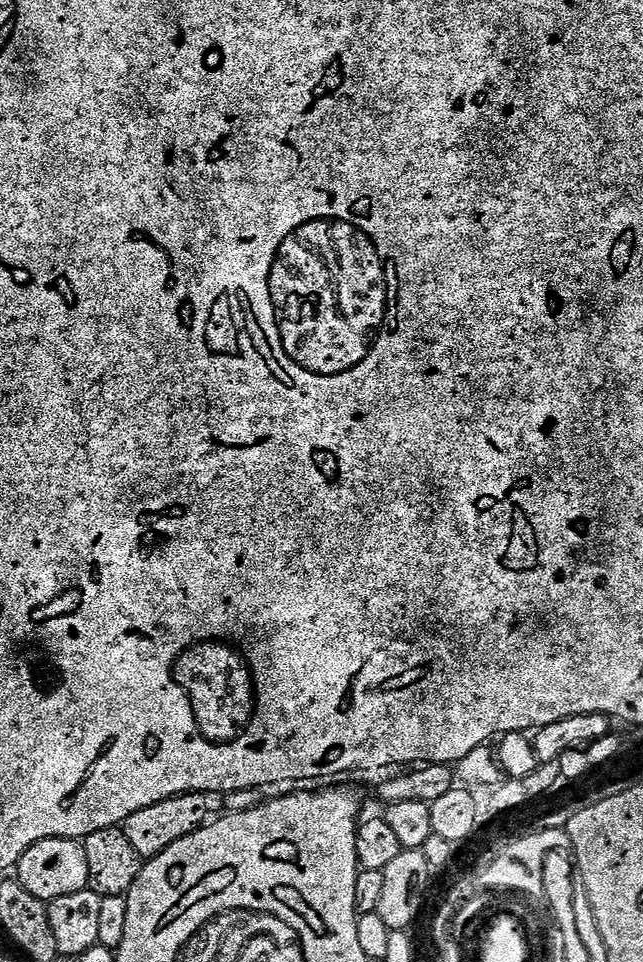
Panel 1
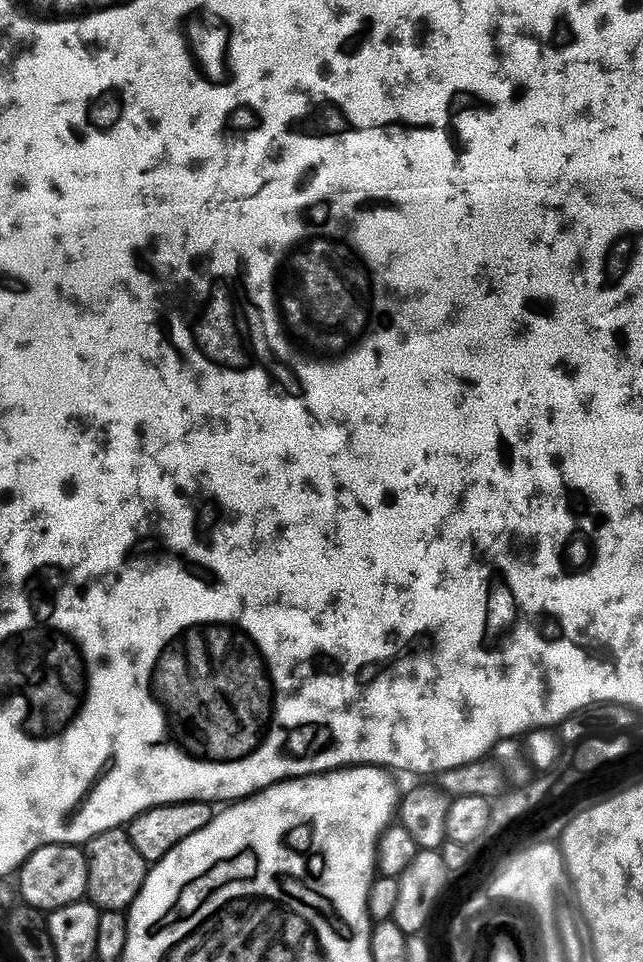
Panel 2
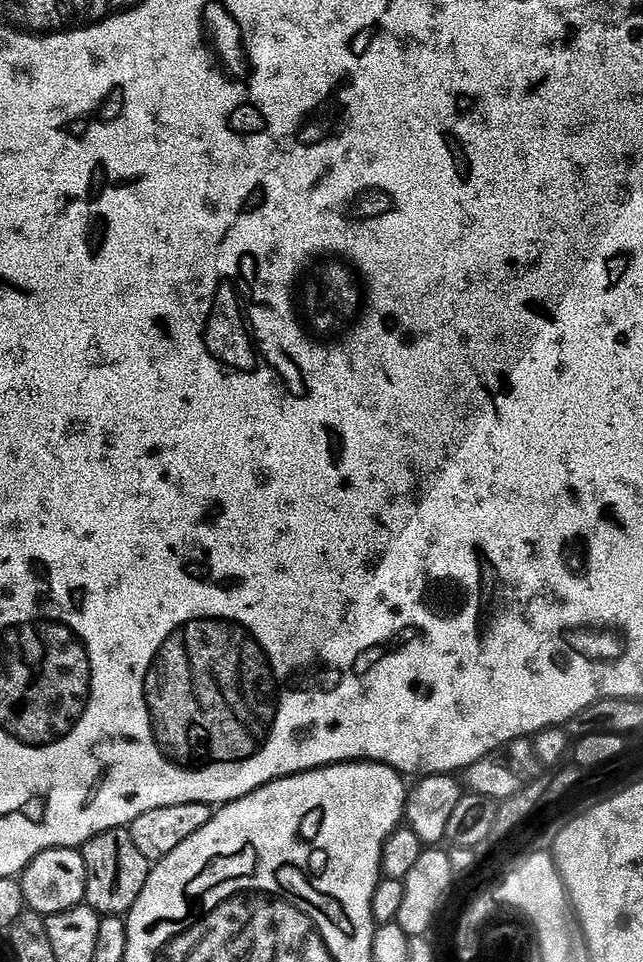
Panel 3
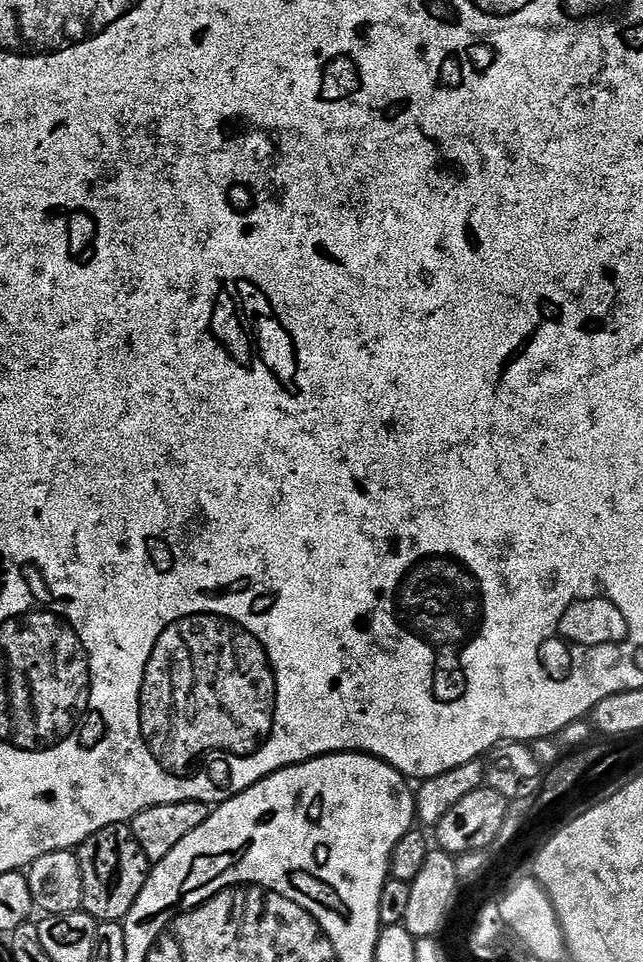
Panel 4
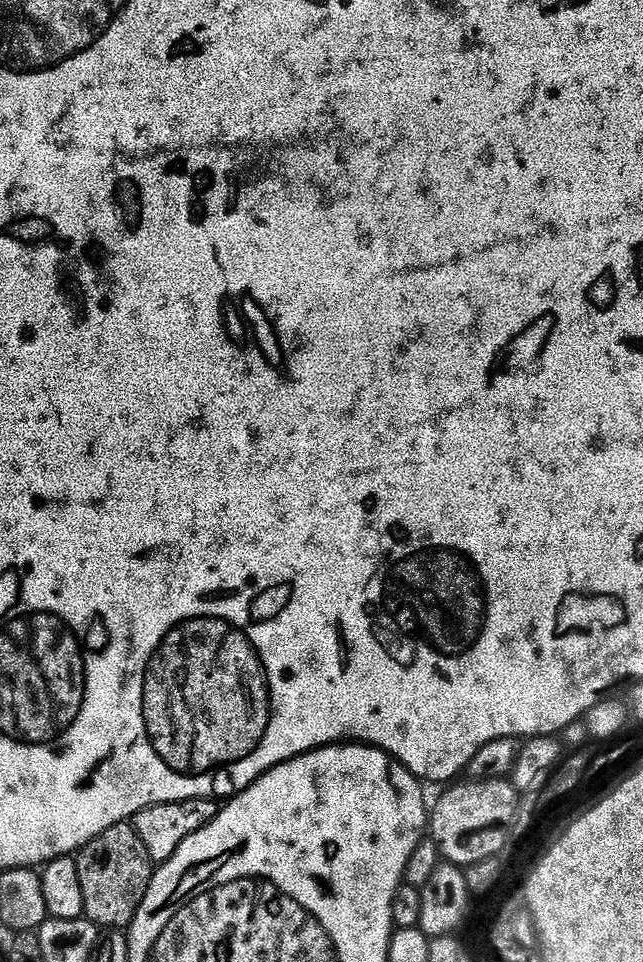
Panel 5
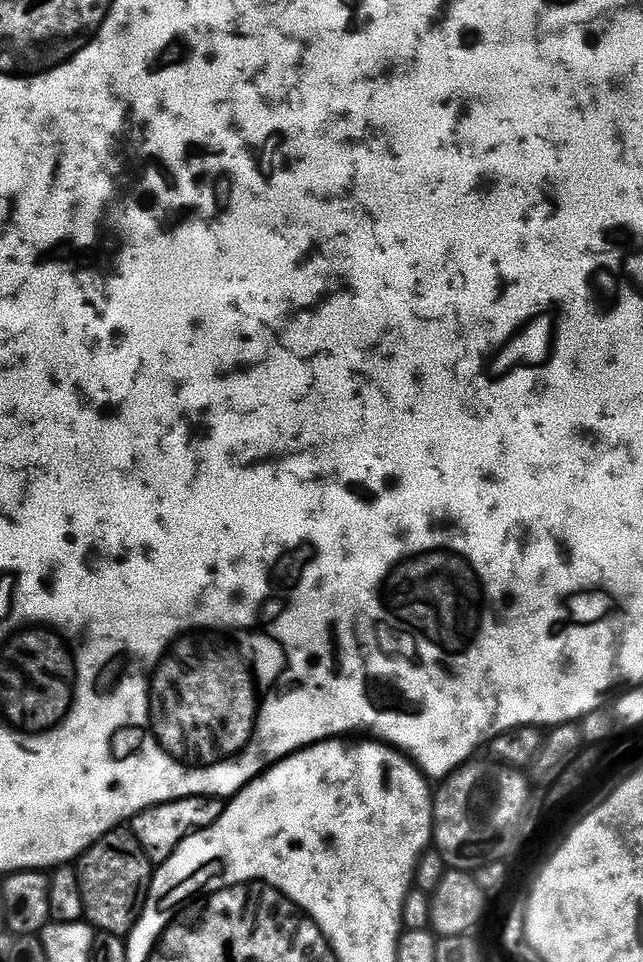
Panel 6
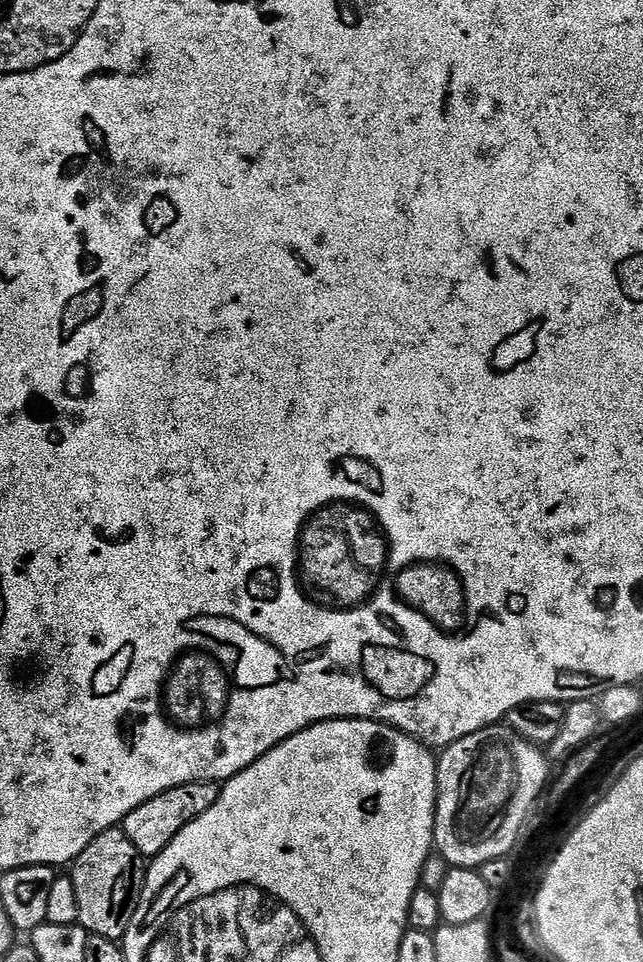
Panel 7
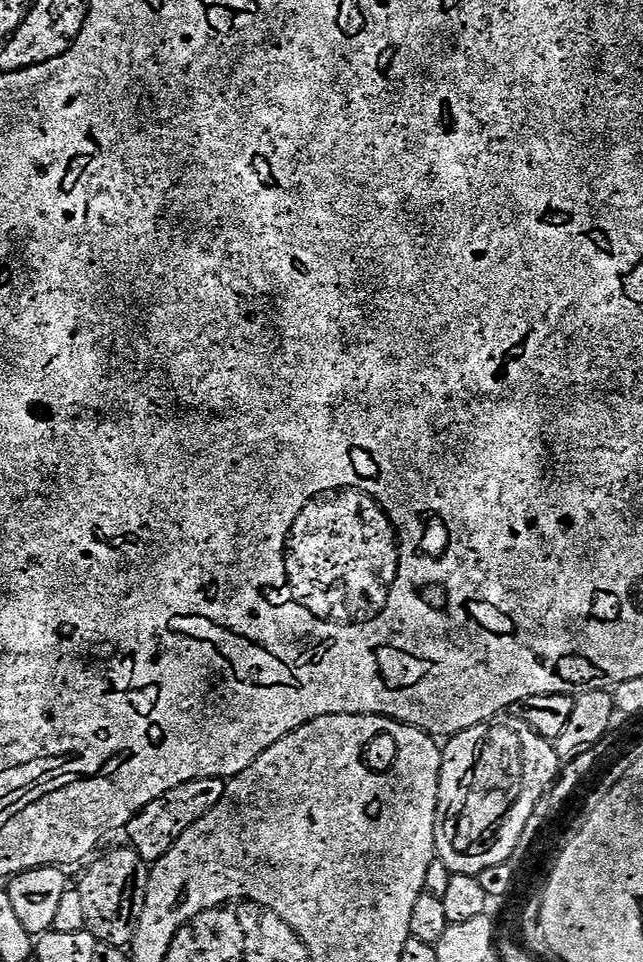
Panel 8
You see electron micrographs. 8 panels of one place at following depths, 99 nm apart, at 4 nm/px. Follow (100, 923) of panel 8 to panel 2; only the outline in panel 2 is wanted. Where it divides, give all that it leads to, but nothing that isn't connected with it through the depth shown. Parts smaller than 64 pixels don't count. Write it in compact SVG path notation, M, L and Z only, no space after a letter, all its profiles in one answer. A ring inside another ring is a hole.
M124 828L103 832L88 841L88 895L87 899L106 912L124 912L132 907L146 882L150 865L142 854L138 854L134 842Z

